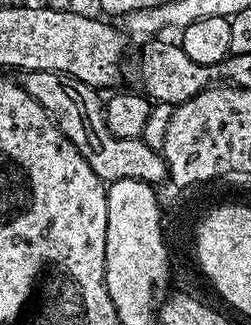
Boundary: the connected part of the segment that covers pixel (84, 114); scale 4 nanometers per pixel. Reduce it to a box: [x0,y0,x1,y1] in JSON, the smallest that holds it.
[22,71,168,187]

